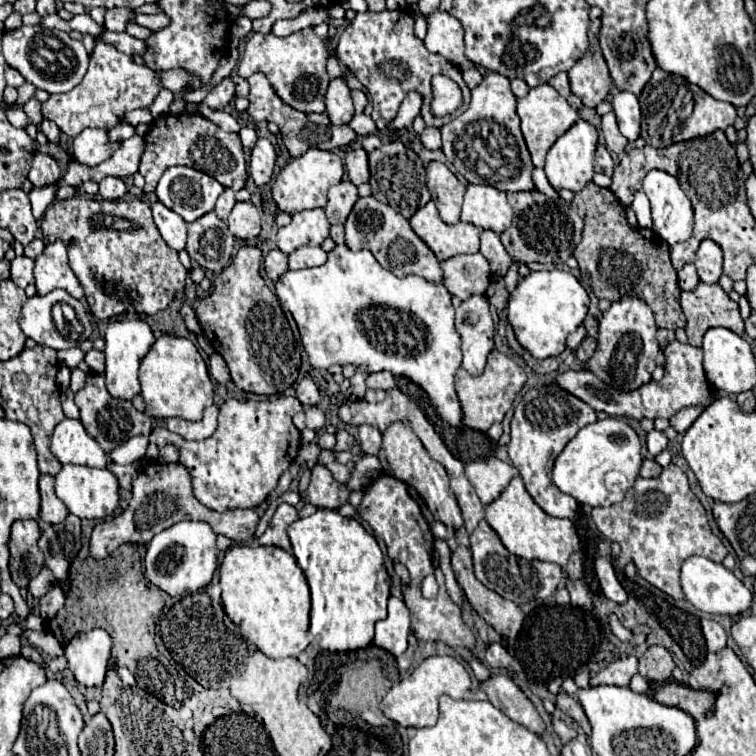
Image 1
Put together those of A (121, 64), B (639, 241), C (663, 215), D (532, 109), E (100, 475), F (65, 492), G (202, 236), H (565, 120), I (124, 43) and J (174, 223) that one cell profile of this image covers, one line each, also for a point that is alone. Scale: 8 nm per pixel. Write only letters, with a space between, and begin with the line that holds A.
A
B
C
D H
E F
G
I
J

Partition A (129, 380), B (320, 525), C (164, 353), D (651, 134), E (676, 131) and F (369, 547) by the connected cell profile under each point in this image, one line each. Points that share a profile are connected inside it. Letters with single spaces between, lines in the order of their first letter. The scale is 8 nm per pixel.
A
B F
C
D E

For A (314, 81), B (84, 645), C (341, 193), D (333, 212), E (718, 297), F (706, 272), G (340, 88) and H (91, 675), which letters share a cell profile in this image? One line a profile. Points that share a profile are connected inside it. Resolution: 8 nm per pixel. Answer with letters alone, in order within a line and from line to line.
A
B H
C D
E
F
G

